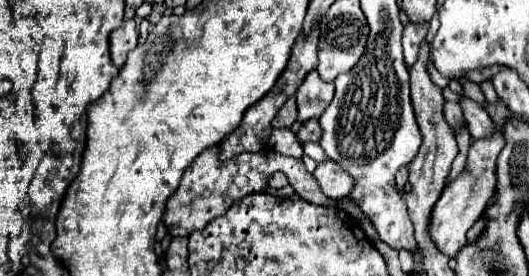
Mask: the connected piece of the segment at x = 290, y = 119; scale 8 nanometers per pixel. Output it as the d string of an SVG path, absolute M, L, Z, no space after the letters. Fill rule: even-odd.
M291 96L283 108L279 110L279 114L275 116L275 120L271 122L273 128L291 128L291 124L297 120L297 106L295 106L295 98Z

